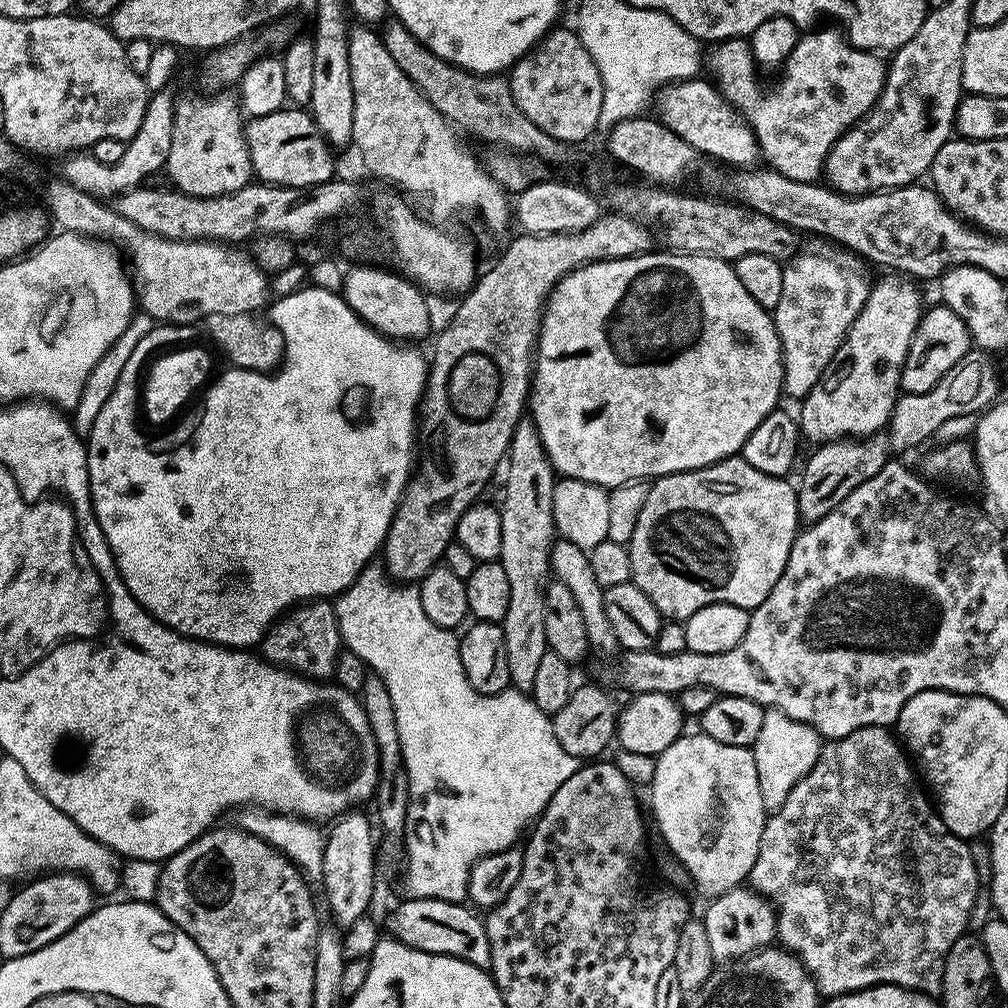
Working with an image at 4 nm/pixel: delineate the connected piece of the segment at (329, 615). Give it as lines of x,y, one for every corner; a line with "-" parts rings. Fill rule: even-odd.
327,599
301,603
285,612
269,628
258,648
263,659
276,665
277,668
299,672
300,675
307,676
310,680
327,681
335,673
336,660
342,651
335,607

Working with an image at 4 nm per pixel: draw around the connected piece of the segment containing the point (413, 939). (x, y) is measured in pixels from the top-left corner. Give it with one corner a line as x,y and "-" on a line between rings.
404,898
404,901
388,916
386,932
393,940
400,940
414,950
422,950
439,956
453,956
485,970
491,969
490,938
481,917
476,917
467,903
446,902
438,898

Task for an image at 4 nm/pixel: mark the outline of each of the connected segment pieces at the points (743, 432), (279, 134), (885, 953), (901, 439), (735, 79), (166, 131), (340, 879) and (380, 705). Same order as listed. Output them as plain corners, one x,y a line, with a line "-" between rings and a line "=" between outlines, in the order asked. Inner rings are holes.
653,250
644,252
641,256
603,260
602,262
587,264
570,274
566,274
566,278
562,278
558,282
556,289
548,296
548,302
544,305
544,314
540,318
540,334
536,337
536,347
534,349
534,367
530,381
530,419
535,424
538,434
542,438
542,446
546,450
548,460
561,477
569,480
590,482
591,484
596,484
599,488
611,490
623,484
631,484
633,480
648,482
653,478
669,476
675,472
689,472
695,468
705,468
711,464
717,464
720,460
727,458
727,456
737,455
743,449
746,438
750,438
750,434
754,434
754,430
758,427
758,422
762,422
766,418
766,414
777,411
779,404
776,403
779,402
780,398
782,399
782,393
784,392
783,354
780,351
779,335
776,332
775,322
770,315
769,309
758,306
758,302
754,302
754,298
750,298
750,294
746,294
746,289
743,288
742,282
738,282
738,274
735,267
729,261
719,260
713,256
693,256
671,250
663,251
=
285,106
278,109
274,114
266,114
265,116
251,117
244,125
244,137
246,138
246,146
248,147
248,153
250,154
250,162
252,163
252,170
257,181
266,184
276,184
279,188
312,188
315,184
325,184
327,180
333,179
337,175
336,172
336,160
334,155
334,149
332,145
326,142
326,138
318,130
318,126
312,120
311,111
305,110
300,106
=
887,727
854,730
854,734
828,740
821,747
815,766
788,791
786,802
782,802
782,806
765,819
762,842
758,846
758,858
754,858
754,866
747,878
752,891
759,892
765,900
772,901
776,909
776,940
803,962
804,969
812,975
816,989
824,998
872,988
875,984
893,984
899,988
908,988
912,992
920,992
923,996
939,997
946,954
950,954
950,946
954,946
954,942
958,942
958,938
965,935
967,928
964,927
972,916
976,891
980,888
976,860
968,849
971,848
969,841
953,834
946,822
942,822
939,811
934,807
929,793
922,787
918,776
916,781
901,741
888,732
891,731
=
970,350
944,375
942,382
926,390
926,394
900,394
886,427
891,451
908,452
927,440
931,441
938,426
942,426
942,422
949,421
950,418
959,415
975,417
983,413
1001,395
1000,380
996,377
992,360
993,357
983,350
=
817,27
815,30
805,31
803,35
801,35
792,53
784,59
782,71
779,73
779,75
781,74
780,81
777,82
776,89
774,89
773,92
767,92
767,90
760,85
760,80
756,77
758,65
756,59
752,56
752,45
744,38
739,40
721,40
713,47
716,49
712,52
712,73
710,73
711,79
714,81
716,87
720,89
722,95
731,102
733,108
740,113
740,117
752,128
756,145
760,147
763,163
767,165
767,167
774,169
778,174
784,174
786,178
794,178
794,182
806,182
807,184
813,183
813,181
823,173
824,160
830,154
832,147
838,142
838,138
844,135
848,129
853,128
860,120
863,120
864,117
876,107
876,104
880,101
880,95
884,90
884,80
888,77
888,69
885,61
880,61
879,58
881,59
881,57
877,55
875,51
855,48
853,44
849,42
847,35
845,35
843,31
837,30
837,32
835,32
832,28
819,28
820,27
=
161,90
151,93
148,98
148,115
145,116
138,134
134,134
132,140
127,141
124,153
119,162
114,166
106,166
98,162
91,154
72,154
63,161
63,179
73,184
78,190
97,198
115,198
121,192
129,192
132,188
139,188
145,183
147,176
155,172
165,171
170,158
170,138
174,130
174,96
171,91
=
364,810
344,813
327,829
324,841
322,885
328,895
328,908
341,929
350,927
358,918
369,915
372,895
376,892
376,840
372,837
373,821
=
375,674
368,675
358,699
370,722
370,730
374,730
380,755
380,781
374,797
375,819
378,824
380,819
386,835
400,838
404,835
404,823
408,817
408,771
404,769
404,755
398,738
398,718
394,718
394,702
390,702
390,690
386,690
384,679

